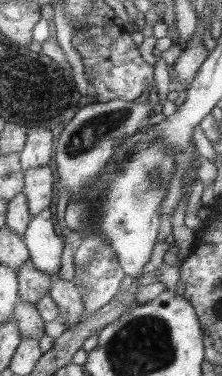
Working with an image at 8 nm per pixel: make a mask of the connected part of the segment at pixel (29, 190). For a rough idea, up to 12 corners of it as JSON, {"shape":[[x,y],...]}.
{"shape":[[46,165],[24,171],[31,216],[49,209],[54,173]]}

